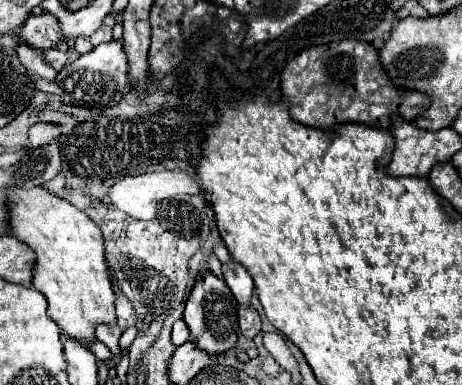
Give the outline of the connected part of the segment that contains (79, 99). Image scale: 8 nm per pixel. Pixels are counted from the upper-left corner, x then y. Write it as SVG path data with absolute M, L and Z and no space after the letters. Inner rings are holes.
M113 40L107 44L95 46L91 52L79 56L75 62L63 66L59 70L55 82L47 84L47 80L34 80L36 89L41 92L51 92L61 98L61 102L69 106L83 106L83 108L113 108L123 94L129 90L127 86L127 60L123 54L121 42Z

